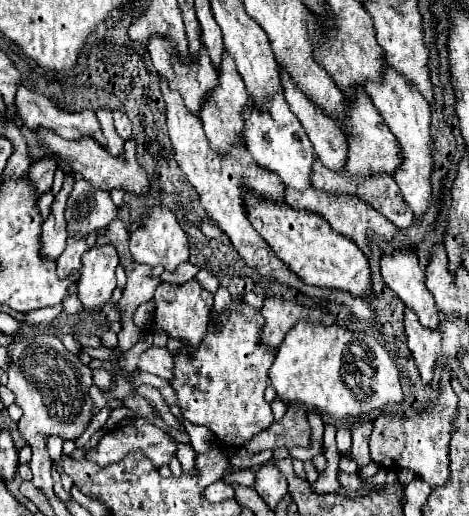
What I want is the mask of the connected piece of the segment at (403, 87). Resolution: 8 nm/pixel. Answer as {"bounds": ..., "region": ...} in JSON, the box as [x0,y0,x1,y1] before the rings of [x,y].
{"bounds":[366,64,432,218],"region":[[[384,64],[384,72],[380,82],[366,82],[366,94],[372,98],[376,110],[384,118],[386,126],[390,132],[398,138],[398,144],[402,146],[402,166],[398,168],[398,174],[394,174],[396,184],[402,190],[404,200],[408,206],[414,210],[414,216],[420,218],[420,214],[426,212],[428,208],[428,198],[430,198],[430,176],[432,176],[432,138],[430,138],[430,104],[402,74],[396,70],[390,70],[388,64]]]}

